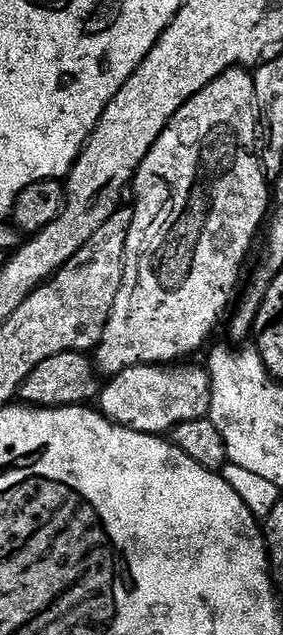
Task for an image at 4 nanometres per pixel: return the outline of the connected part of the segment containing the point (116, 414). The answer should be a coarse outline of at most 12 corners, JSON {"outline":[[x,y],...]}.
{"outline":[[124,368],[96,399],[117,426],[165,435],[210,412],[210,371]]}

